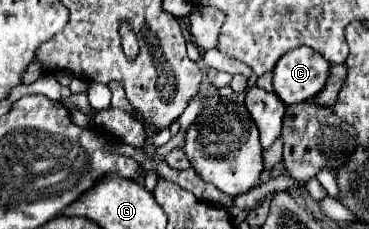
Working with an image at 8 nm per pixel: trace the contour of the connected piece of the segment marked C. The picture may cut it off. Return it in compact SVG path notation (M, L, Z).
M310 46L286 52L274 68L274 92L284 104L312 100L326 86L330 62Z

